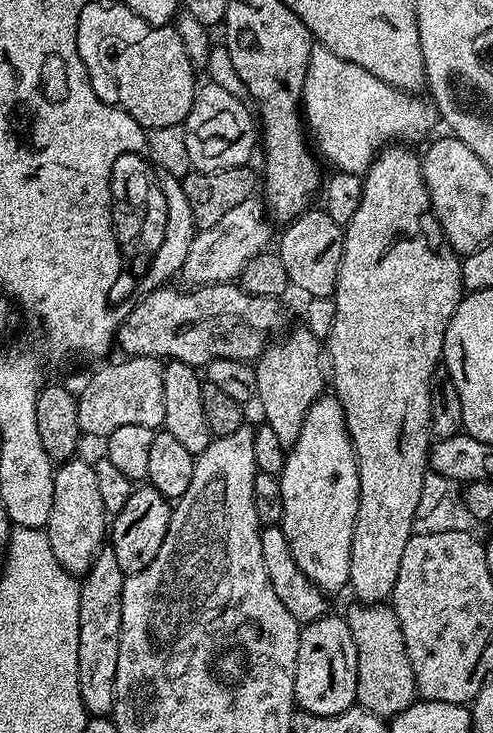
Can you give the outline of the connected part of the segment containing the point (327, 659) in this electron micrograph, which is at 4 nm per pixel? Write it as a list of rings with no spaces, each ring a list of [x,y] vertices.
[[[325,614],[321,620],[303,625],[298,642],[294,690],[296,703],[316,716],[337,716],[357,703],[358,650],[343,615]]]

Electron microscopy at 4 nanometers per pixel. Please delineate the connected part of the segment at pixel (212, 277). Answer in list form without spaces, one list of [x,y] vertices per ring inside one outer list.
[[[253,198],[246,202],[241,202],[238,206],[234,206],[234,210],[229,210],[222,217],[222,222],[214,222],[214,226],[199,229],[193,235],[190,242],[190,250],[184,259],[184,267],[182,276],[189,280],[189,285],[203,286],[206,284],[226,284],[235,281],[237,278],[243,277],[244,268],[251,260],[258,258],[263,252],[269,251],[271,242],[274,240],[274,232],[272,236],[272,224],[269,213],[266,211],[266,204],[263,199]]]

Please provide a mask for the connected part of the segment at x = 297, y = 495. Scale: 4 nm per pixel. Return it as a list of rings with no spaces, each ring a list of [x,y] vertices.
[[[325,394],[316,399],[302,434],[287,453],[279,478],[284,507],[282,527],[292,557],[321,592],[333,594],[339,588],[347,589],[352,535],[360,501],[360,475],[344,407],[335,395]]]

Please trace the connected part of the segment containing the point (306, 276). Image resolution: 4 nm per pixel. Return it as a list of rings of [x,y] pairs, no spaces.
[[[309,210],[296,217],[287,225],[288,228],[284,233],[279,233],[278,244],[280,240],[280,248],[278,247],[278,255],[282,258],[282,266],[286,266],[286,274],[289,281],[293,285],[296,284],[302,291],[308,292],[309,297],[313,296],[332,296],[336,291],[336,279],[340,273],[340,263],[342,262],[342,254],[344,253],[344,228],[338,222],[334,222],[334,218],[330,218],[330,214],[323,210]]]

